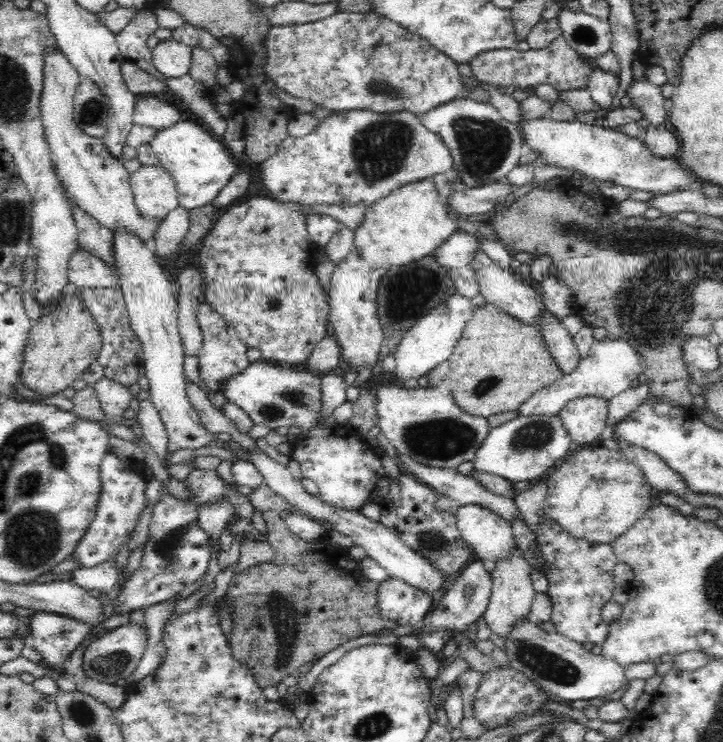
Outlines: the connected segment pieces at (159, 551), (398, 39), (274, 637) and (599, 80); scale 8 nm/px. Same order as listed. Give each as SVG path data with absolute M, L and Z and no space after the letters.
M193 468L183 483L187 490L185 498L176 497L168 492L160 495L154 502L149 521L149 533L141 550L140 567L125 582L120 600L106 602L107 619L114 616L115 609L122 614L132 609L144 609L170 601L184 588L201 580L212 560L212 539L198 523L200 508L206 504L228 502L232 492L242 497L248 497L252 493L248 486L242 486L236 481L226 483L216 469Z
M373 10L365 13L338 12L321 18L320 20L306 24L297 24L292 26L273 26L269 28L266 36L266 58L263 69L265 74L273 82L274 86L283 90L286 94L297 98L298 100L310 100L314 109L323 108L330 111L348 111L348 110L370 110L375 113L398 113L412 112L415 116L420 116L425 112L443 106L447 102L460 96L464 88L462 76L458 73L458 64L454 62L447 54L434 48L425 38L412 34L404 27L376 14Z
M263 510L261 515L268 526L268 543L274 547L274 558L268 565L234 575L227 592L235 606L232 618L234 631L228 642L233 659L250 670L260 688L277 687L285 676L297 675L300 666L324 657L348 640L373 635L382 629L396 626L388 619L380 617L379 584L364 576L361 562L356 563L350 558L347 547L336 546L326 536L316 540L298 538L276 510Z
M595 66L586 86L589 95L604 112L616 107L617 97L619 97L618 77L603 71Z

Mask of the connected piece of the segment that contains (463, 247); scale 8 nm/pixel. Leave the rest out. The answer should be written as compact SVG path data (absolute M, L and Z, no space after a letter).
M457 229L449 240L434 252L434 256L443 267L454 271L468 266L480 250L481 243L478 237L466 230Z

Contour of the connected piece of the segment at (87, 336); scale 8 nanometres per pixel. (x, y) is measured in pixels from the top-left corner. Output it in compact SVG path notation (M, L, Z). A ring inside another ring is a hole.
M67 296L61 300L55 312L49 315L42 315L38 322L31 325L24 346L23 361L19 370L19 382L28 390L42 395L42 397L61 394L67 388L71 388L76 379L81 378L82 373L89 368L89 364L97 360L100 352L101 338L96 323L83 309L83 306L79 304L79 300L75 296Z

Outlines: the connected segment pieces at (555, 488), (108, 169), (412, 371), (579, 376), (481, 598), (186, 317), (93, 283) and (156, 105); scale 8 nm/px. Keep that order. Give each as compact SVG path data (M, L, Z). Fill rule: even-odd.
M588 446L576 454L567 456L544 478L547 495L544 502L545 518L554 521L574 538L593 543L610 544L617 536L625 533L651 505L650 486L639 466L631 463L618 449Z
M58 44L43 48L43 79L39 98L41 120L53 166L61 175L60 183L68 188L80 208L106 225L108 230L124 225L151 247L159 224L140 216L130 191L131 175L122 164L112 159L112 155L108 155L101 139L83 134L72 121L73 96L81 78Z
M458 293L450 296L446 302L432 308L428 314L410 327L404 334L400 344L395 350L395 372L388 379L392 384L402 386L408 380L418 380L426 377L430 370L434 370L453 353L453 348L461 337L464 325L472 318L475 307L472 301Z
M620 338L597 340L590 348L588 356L577 364L574 372L562 375L562 378L522 402L517 408L517 416L559 416L559 412L568 402L584 396L593 396L608 402L618 393L630 389L637 377L644 380L644 360L645 358L625 340Z
M472 558L460 570L460 575L455 579L454 586L444 591L443 599L435 603L434 610L427 623L434 626L435 630L452 630L454 632L466 630L489 606L489 600L493 592L491 572L486 569L481 558Z
M194 268L178 273L180 289L177 297L177 327L184 356L197 357L202 350L202 329L198 321L198 308L204 299L203 276Z
M86 250L74 252L67 263L70 284L92 289L113 288L120 284L119 276L110 263Z
M144 97L136 102L133 125L160 131L175 126L181 121L182 116L173 105L168 105L156 97Z

